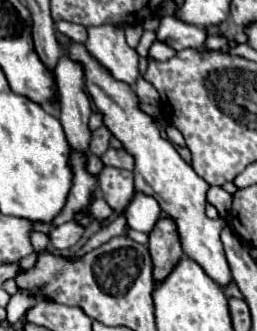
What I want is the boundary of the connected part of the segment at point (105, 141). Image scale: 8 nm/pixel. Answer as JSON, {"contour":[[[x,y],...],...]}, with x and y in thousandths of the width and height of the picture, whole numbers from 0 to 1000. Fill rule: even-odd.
{"contour":[[[385,384],[385,390],[370,390],[362,402],[354,402],[354,438],[346,438],[346,456],[362,462],[362,468],[401,468],[416,450],[424,450],[424,414],[432,414],[432,402],[424,402],[424,390],[416,384]]]}

